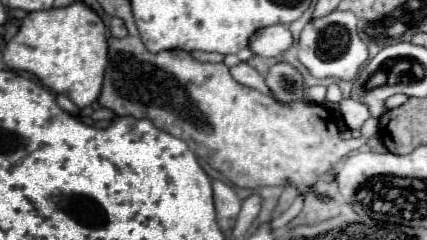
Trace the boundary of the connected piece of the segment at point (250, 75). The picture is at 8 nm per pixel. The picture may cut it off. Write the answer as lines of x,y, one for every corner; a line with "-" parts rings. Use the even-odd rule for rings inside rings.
239,63
239,65
231,67
229,73
231,73
231,77
233,77
235,81
239,81
241,85
247,85
247,87
251,87
251,89
257,89
257,91
261,91
261,93
265,93
265,95
271,93
271,89
269,89
269,87
265,85
265,81
263,81
263,75
261,75
259,71
255,71
255,69
253,69
251,65
247,65
247,63

